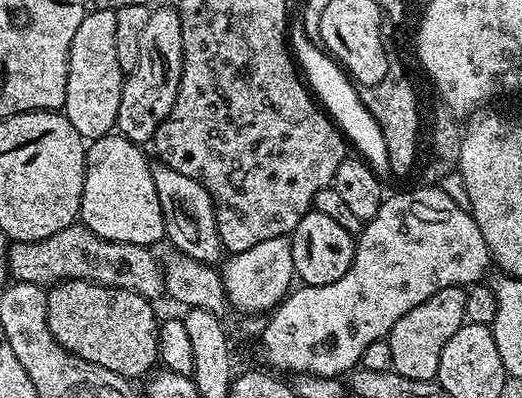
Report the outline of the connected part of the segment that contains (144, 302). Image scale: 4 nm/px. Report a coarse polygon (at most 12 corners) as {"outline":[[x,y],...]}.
{"outline":[[67,278],[48,290],[62,348],[143,379],[160,356],[149,299]]}

